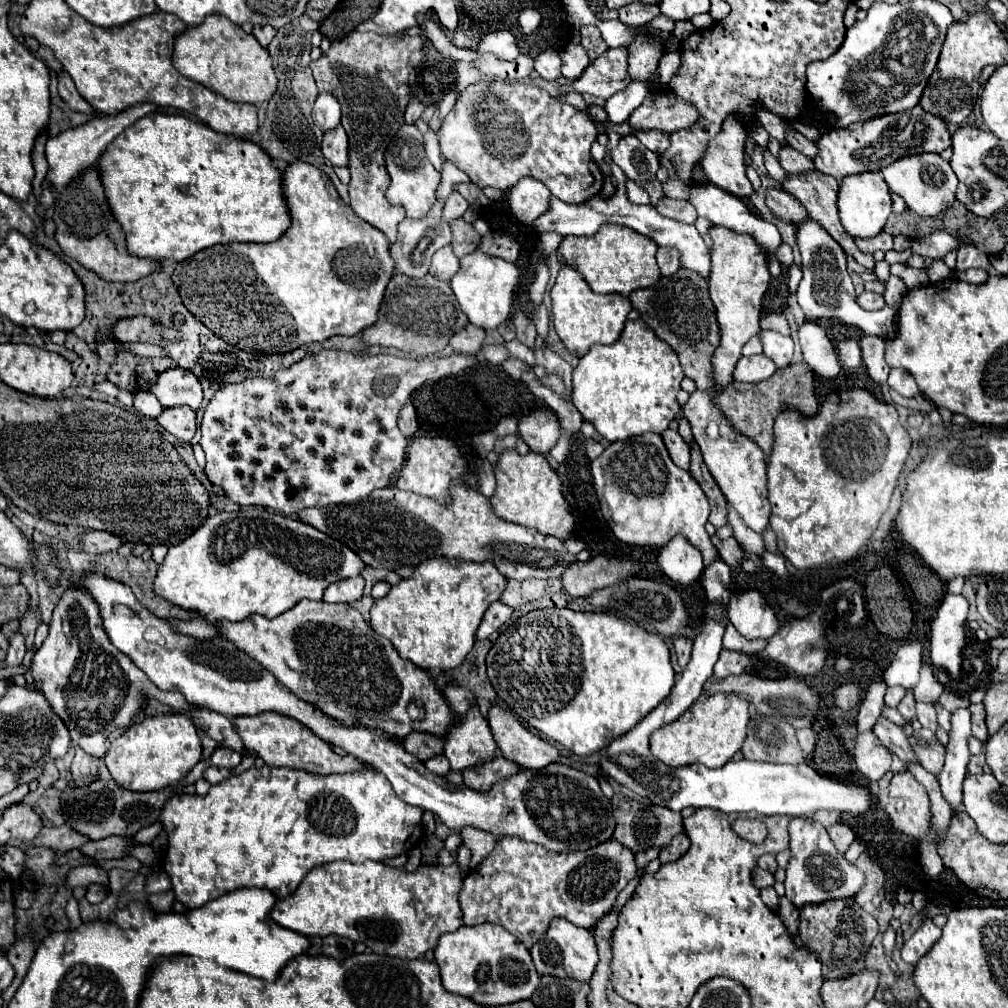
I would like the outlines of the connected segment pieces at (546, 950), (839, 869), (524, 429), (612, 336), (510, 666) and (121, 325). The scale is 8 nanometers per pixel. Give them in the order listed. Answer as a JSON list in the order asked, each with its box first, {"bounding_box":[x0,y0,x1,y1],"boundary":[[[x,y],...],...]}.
[{"bounding_box":[530,918,598,982],"boundary":[[[554,918],[550,922],[546,940],[536,942],[530,948],[530,954],[532,954],[532,960],[534,960],[540,976],[550,974],[550,976],[558,976],[558,978],[574,978],[574,980],[588,982],[598,964],[598,952],[596,952],[596,942],[594,942],[592,932],[586,928],[578,928],[562,918]]]},{"bounding_box":[786,818,864,910],"boundary":[[[792,818],[790,822],[790,862],[786,866],[786,898],[802,910],[812,902],[834,898],[852,898],[864,884],[864,874],[834,848],[826,828],[810,818]]]},{"bounding_box":[518,412,560,456],"boundary":[[[532,412],[518,422],[518,436],[532,452],[546,456],[560,438],[560,424],[552,412]]]},{"bounding_box":[550,266,632,356],"boundary":[[[564,266],[558,276],[556,282],[550,290],[550,298],[552,298],[552,322],[554,328],[560,336],[560,340],[564,342],[564,346],[574,354],[574,356],[584,356],[590,346],[594,344],[612,344],[614,340],[618,340],[626,316],[632,310],[630,300],[620,296],[620,294],[596,294],[590,290],[590,286],[586,284],[586,280],[580,276],[578,270]]]},{"bounding_box":[486,608,674,756],"boundary":[[[568,608],[534,610],[508,626],[486,658],[488,678],[496,694],[512,708],[522,722],[550,742],[562,744],[576,756],[590,756],[630,732],[648,716],[672,690],[674,670],[666,642],[638,624],[604,612],[574,612]]]},{"bounding_box":[112,316,160,344],"boundary":[[[146,316],[134,318],[120,318],[112,330],[112,338],[116,342],[146,342],[156,344],[160,342],[160,326],[154,324]]]}]

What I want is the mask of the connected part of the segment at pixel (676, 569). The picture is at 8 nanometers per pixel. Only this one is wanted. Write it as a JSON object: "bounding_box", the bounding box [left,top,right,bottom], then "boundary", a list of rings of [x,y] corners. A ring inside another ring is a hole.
{"bounding_box":[658,536,704,586],"boundary":[[[678,536],[670,540],[666,548],[660,550],[658,566],[672,582],[686,586],[698,580],[698,576],[702,574],[704,562],[700,552],[692,544],[686,544],[686,540]]]}

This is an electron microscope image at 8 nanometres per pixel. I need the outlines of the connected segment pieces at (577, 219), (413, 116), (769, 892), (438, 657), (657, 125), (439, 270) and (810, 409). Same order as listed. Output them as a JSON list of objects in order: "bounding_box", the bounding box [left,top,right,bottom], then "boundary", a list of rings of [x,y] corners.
[{"bounding_box":[534,184,710,278],"boundary":[[[618,184],[616,188],[616,194],[610,196],[608,200],[602,198],[602,196],[594,196],[592,200],[584,202],[584,204],[564,204],[562,200],[554,198],[550,200],[550,212],[542,214],[534,226],[536,226],[536,232],[542,234],[542,232],[558,232],[562,236],[568,236],[568,234],[594,234],[604,222],[612,222],[612,224],[624,224],[632,230],[636,230],[638,234],[644,234],[648,238],[652,238],[658,246],[674,246],[680,250],[680,266],[684,268],[692,268],[696,270],[698,274],[702,274],[704,278],[708,276],[710,272],[710,250],[706,248],[700,232],[696,230],[694,224],[682,224],[682,222],[676,222],[676,220],[670,220],[666,216],[660,216],[656,212],[656,208],[652,206],[636,206],[636,204],[630,204],[626,200],[626,194],[624,194],[624,184]]]},{"bounding_box":[404,98,424,124],"boundary":[[[410,98],[408,108],[406,108],[406,112],[404,112],[404,120],[406,120],[406,124],[414,124],[414,122],[422,116],[422,112],[424,112],[424,106],[420,104],[420,100]]]},{"bounding_box":[760,888,780,914],"boundary":[[[764,888],[764,890],[760,890],[760,896],[762,896],[762,902],[774,912],[774,914],[778,914],[778,902],[780,902],[780,898],[778,898],[778,894],[776,894],[776,890],[774,888]]]},{"bounding_box":[370,560,506,676],"boundary":[[[424,560],[412,578],[406,578],[392,586],[392,590],[376,600],[370,608],[370,626],[388,638],[392,646],[398,650],[398,654],[410,662],[414,662],[418,668],[426,670],[430,676],[440,676],[444,672],[450,672],[458,668],[466,654],[472,650],[476,640],[478,624],[486,612],[486,608],[500,598],[502,590],[506,586],[506,578],[494,568],[494,564],[476,564],[476,562],[464,562],[464,560]]]},{"bounding_box":[628,92,698,132],"boundary":[[[658,92],[658,96],[646,96],[646,100],[630,114],[628,124],[636,132],[674,132],[688,128],[694,124],[694,120],[698,120],[698,112],[692,104],[678,100],[678,96],[666,96],[666,92]]]},{"bounding_box":[430,246,460,282],"boundary":[[[444,246],[440,250],[436,250],[436,254],[432,256],[432,264],[430,264],[430,274],[436,276],[438,280],[448,282],[456,272],[458,272],[460,264],[458,258],[454,256],[450,246]]]},{"bounding_box":[716,362,818,456],"boundary":[[[798,362],[786,368],[778,368],[778,372],[764,382],[756,382],[756,384],[734,382],[730,388],[726,388],[722,394],[716,396],[716,404],[728,416],[732,426],[738,432],[756,440],[756,444],[768,456],[772,450],[772,424],[782,406],[792,406],[804,414],[814,414],[818,410],[818,402],[814,398],[812,368],[806,362]]]}]

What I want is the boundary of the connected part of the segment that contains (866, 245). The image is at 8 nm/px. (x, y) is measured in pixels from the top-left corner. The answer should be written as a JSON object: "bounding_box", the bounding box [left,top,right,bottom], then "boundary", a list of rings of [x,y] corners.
{"bounding_box":[856,232,892,254],"boundary":[[[880,232],[878,236],[868,238],[868,240],[858,238],[858,240],[856,240],[856,246],[858,246],[862,252],[866,252],[866,254],[872,254],[872,252],[876,252],[876,250],[888,252],[888,250],[892,248],[892,236],[886,234],[886,232]]]}

